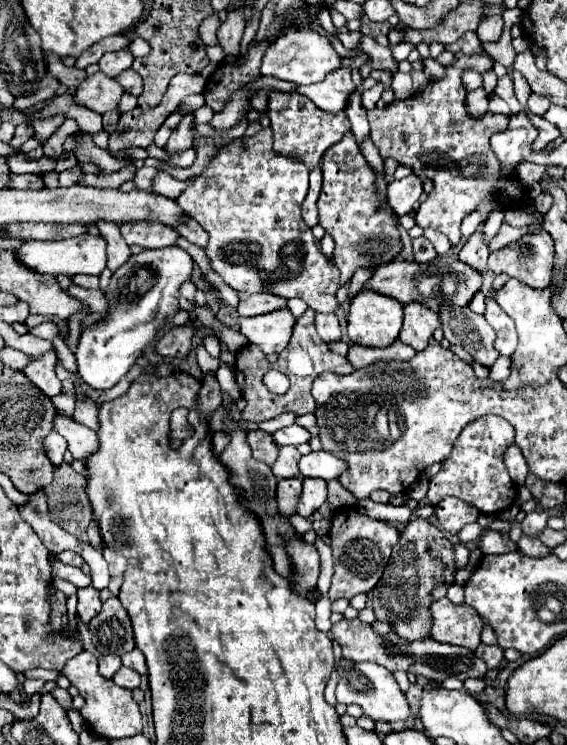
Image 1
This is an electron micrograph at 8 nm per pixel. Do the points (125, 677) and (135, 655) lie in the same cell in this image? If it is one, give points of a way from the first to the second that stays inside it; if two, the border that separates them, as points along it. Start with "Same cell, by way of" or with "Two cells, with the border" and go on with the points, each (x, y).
Two cells, with the border (123, 665), (127, 666), (128, 668), (131, 668), (132, 670), (135, 670), (136, 672), (138, 672), (138, 674), (141, 675)

